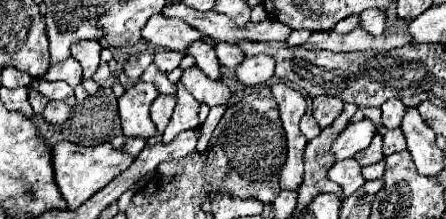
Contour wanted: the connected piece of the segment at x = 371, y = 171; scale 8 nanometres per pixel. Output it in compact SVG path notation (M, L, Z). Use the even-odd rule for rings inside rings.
M380 161L380 163L374 163L374 165L364 167L362 169L362 175L364 175L366 181L370 181L370 179L382 179L382 175L384 175L384 163Z

